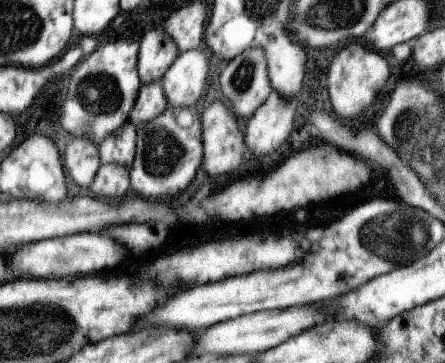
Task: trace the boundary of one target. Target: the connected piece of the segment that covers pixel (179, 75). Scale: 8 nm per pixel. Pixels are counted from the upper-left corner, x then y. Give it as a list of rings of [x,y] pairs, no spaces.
[[[203,45],[179,54],[160,80],[166,107],[188,110],[194,107],[212,66]]]

